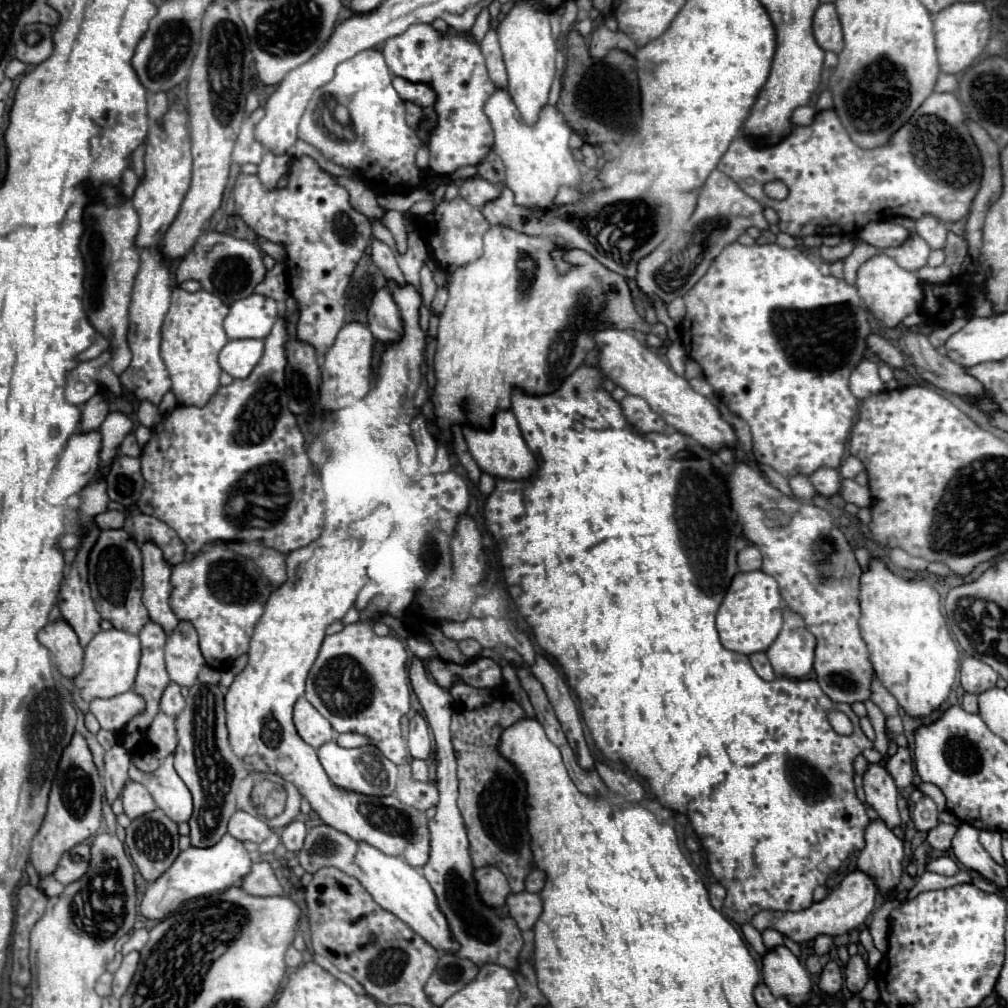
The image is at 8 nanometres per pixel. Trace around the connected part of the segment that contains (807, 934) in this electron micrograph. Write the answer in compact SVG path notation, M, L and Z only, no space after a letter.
M854 870L848 876L844 876L844 882L840 882L840 886L834 892L830 892L828 898L824 898L822 902L814 902L810 908L800 910L800 912L764 910L752 918L752 924L758 932L762 932L764 928L774 928L774 930L786 934L788 938L792 938L794 942L808 942L808 940L816 938L818 934L838 936L838 934L844 934L852 928L858 928L860 924L866 922L866 918L874 910L876 894L878 894L876 882L866 872Z

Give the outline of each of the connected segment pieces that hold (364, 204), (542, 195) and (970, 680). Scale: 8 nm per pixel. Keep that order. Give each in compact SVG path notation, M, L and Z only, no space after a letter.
M338 178L338 182L348 188L350 198L352 198L352 206L366 214L368 218L382 218L382 214L386 210L382 210L376 202L376 194L362 182L362 180L354 180L354 178Z
M496 88L484 106L484 114L488 116L494 130L492 150L506 166L506 186L514 192L514 200L520 206L552 208L552 200L560 186L580 186L580 170L568 146L572 128L566 124L562 112L556 106L546 104L538 116L538 122L534 126L526 126L510 98L510 92L506 88Z
M966 656L962 660L962 666L960 666L960 678L962 678L962 688L966 692L982 694L982 692L996 686L998 674L988 664L984 664L982 660Z

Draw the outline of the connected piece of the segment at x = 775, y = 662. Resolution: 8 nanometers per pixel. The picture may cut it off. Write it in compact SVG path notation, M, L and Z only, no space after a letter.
M786 606L782 630L774 644L766 650L774 672L786 678L808 676L814 664L814 650L816 638L806 628L804 618Z

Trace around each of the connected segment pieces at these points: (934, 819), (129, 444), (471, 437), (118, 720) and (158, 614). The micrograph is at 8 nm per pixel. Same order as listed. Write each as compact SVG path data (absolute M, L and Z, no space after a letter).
M922 796L912 808L912 820L918 830L924 830L924 832L932 830L938 824L938 808L934 800L928 796Z
M128 434L128 436L122 440L122 444L120 444L120 454L138 458L138 456L140 456L140 452L142 452L142 448L138 446L138 442L136 442L134 434Z
M496 410L492 426L490 428L478 428L472 424L462 424L462 432L468 444L468 450L476 464L480 466L482 472L494 476L494 478L512 478L512 480L522 480L528 478L536 470L536 460L532 452L528 450L518 422L510 410Z
M134 690L114 698L106 698L106 700L96 698L90 702L90 712L96 716L100 726L114 734L124 732L128 722L138 714L142 714L142 710L146 710L146 702Z
M146 540L140 550L144 560L144 606L148 608L150 618L158 622L166 634L170 634L178 624L178 618L170 608L172 566L166 562L162 550L154 542Z

